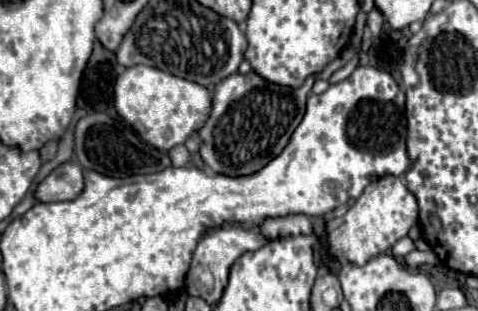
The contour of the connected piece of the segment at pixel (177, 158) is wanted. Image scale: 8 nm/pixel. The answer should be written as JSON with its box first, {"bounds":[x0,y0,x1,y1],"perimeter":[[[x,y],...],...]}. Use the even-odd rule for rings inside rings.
{"bounds":[169,145,191,167],"perimeter":[[[185,145],[173,147],[173,149],[169,151],[169,157],[171,157],[171,165],[173,165],[173,167],[185,167],[185,165],[191,163],[191,155],[189,155],[189,151],[187,151]]]}

